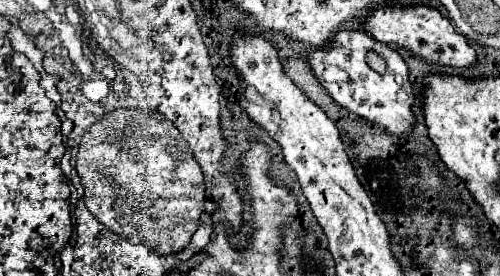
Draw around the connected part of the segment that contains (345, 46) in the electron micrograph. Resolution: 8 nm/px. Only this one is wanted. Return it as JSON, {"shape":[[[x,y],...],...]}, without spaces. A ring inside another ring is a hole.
{"shape":[[[337,31],[337,35],[333,35],[333,39],[329,39],[329,43],[325,47],[317,47],[307,55],[311,73],[317,77],[317,81],[327,89],[327,93],[347,111],[353,111],[369,121],[373,121],[375,125],[379,125],[381,129],[393,133],[393,135],[403,135],[407,131],[411,131],[413,123],[415,123],[415,115],[411,111],[411,103],[413,103],[413,87],[409,83],[409,71],[405,61],[401,59],[401,55],[391,49],[387,43],[379,43],[373,41],[369,35],[365,35],[363,31]],[[369,51],[381,53],[387,61],[387,71],[383,75],[375,73],[365,57]],[[323,61],[331,63],[339,69],[343,69],[349,75],[349,83],[327,83],[323,79]]]}

